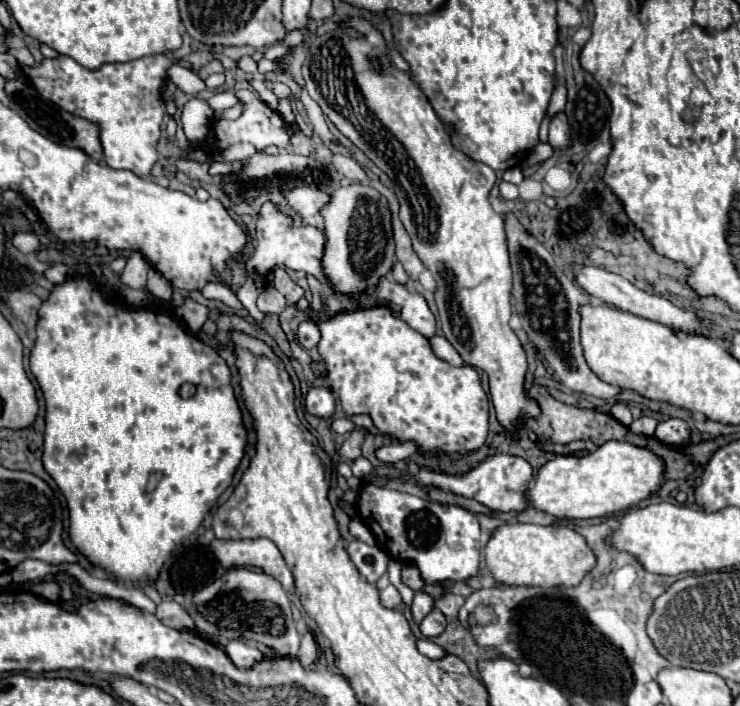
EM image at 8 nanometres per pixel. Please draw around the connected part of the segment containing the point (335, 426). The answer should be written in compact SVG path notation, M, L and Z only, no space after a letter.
M346 417L334 419L331 423L331 429L336 433L349 433L349 431L353 431L353 429L359 429L359 431L365 433L363 427L357 427L351 419Z

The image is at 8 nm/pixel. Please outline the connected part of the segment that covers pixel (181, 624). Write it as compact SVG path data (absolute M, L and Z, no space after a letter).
M163 601L161 605L157 605L157 613L155 617L171 627L171 629L195 629L195 621L191 621L191 615L175 601Z

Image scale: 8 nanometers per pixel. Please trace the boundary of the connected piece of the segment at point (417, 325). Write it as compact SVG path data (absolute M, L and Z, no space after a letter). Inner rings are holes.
M381 279L379 287L369 289L365 299L367 301L369 299L387 299L387 301L399 305L401 307L401 319L409 327L413 327L415 331L419 331L427 339L435 335L435 317L429 311L427 301L419 293L413 293L399 283L391 283L389 279Z

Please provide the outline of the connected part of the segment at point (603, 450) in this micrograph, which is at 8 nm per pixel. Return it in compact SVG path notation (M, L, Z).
M607 441L595 453L589 453L589 455L555 455L551 461L541 465L539 473L531 479L525 499L531 507L545 511L553 517L593 519L593 517L603 517L603 515L611 515L617 511L625 511L637 505L639 501L647 499L661 485L661 477L663 477L663 461L657 455L653 455L649 449L635 447L625 441Z

